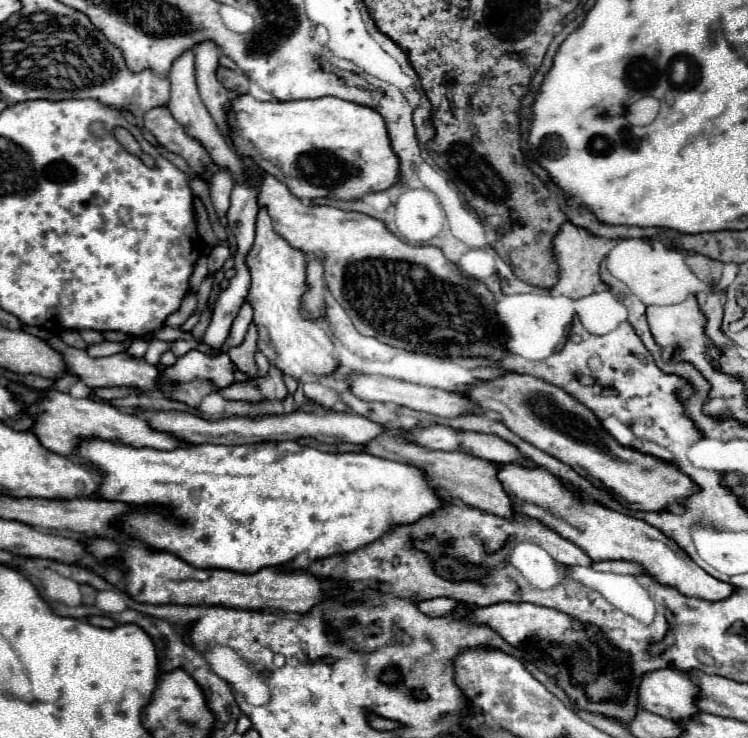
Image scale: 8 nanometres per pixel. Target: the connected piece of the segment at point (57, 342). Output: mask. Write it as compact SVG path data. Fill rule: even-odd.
M52 335L46 343L62 355L62 361L64 361L68 375L80 377L80 381L84 381L92 389L98 389L98 387L136 387L142 393L160 389L160 383L158 383L160 371L154 365L146 363L142 357L132 357L128 353L116 353L116 355L108 355L108 357L90 357L86 351L66 345L58 335Z

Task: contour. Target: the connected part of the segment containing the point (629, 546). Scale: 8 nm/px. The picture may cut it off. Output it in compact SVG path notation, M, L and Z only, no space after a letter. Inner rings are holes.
M494 463L494 465L496 479L502 483L506 495L510 497L512 505L518 511L522 511L532 519L538 519L548 529L554 529L558 535L578 545L592 561L608 561L608 559L636 561L644 565L644 569L658 583L676 587L680 593L688 597L720 601L722 597L728 597L732 593L732 585L710 577L704 569L694 565L694 561L690 561L690 557L682 553L682 549L678 549L678 545L656 527L636 517L604 509L600 503L582 499L570 487L566 487L562 479L552 475L544 467L526 467L518 463Z

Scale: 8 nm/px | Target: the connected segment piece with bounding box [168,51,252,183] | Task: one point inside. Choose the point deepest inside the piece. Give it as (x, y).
(186, 107)

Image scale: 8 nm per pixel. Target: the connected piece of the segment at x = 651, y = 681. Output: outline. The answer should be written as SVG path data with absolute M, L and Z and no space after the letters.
M656 669L642 675L638 685L638 705L664 719L690 719L696 709L700 689L694 681L676 669Z

